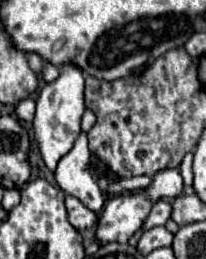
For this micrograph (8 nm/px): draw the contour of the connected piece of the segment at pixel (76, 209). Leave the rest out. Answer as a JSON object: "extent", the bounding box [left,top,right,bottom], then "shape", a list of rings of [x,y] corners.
{"extent":[66,195,98,231],"shape":[[[72,195],[66,197],[66,209],[68,209],[68,221],[70,221],[78,231],[88,229],[88,227],[92,227],[92,225],[98,221],[96,213],[90,211],[88,207],[84,207],[84,205],[82,205],[76,197],[72,197]]]}

